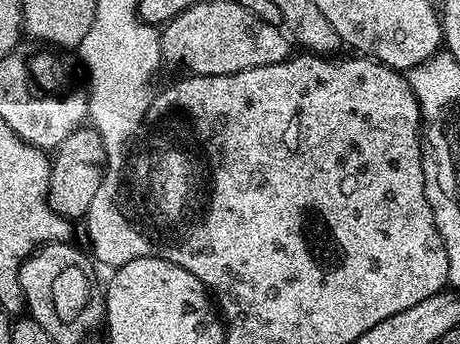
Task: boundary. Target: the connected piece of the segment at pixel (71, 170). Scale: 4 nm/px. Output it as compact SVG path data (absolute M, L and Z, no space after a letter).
M83 125L72 132L66 140L53 152L50 165L50 205L60 217L71 221L85 220L88 204L96 189L100 189L100 181L106 176L106 154L104 141L100 141L100 133L93 126Z

